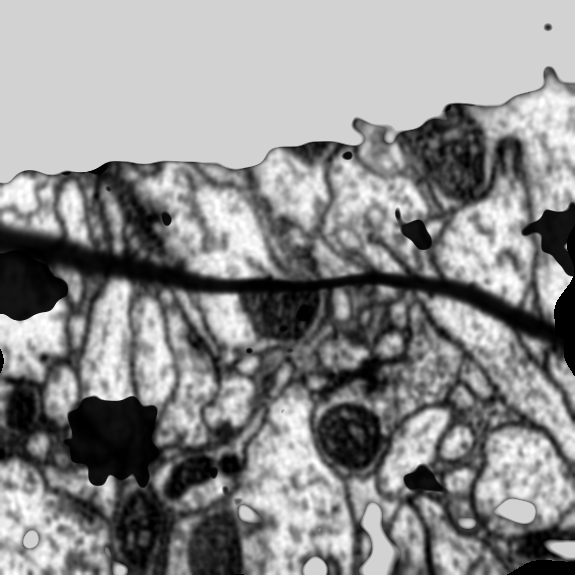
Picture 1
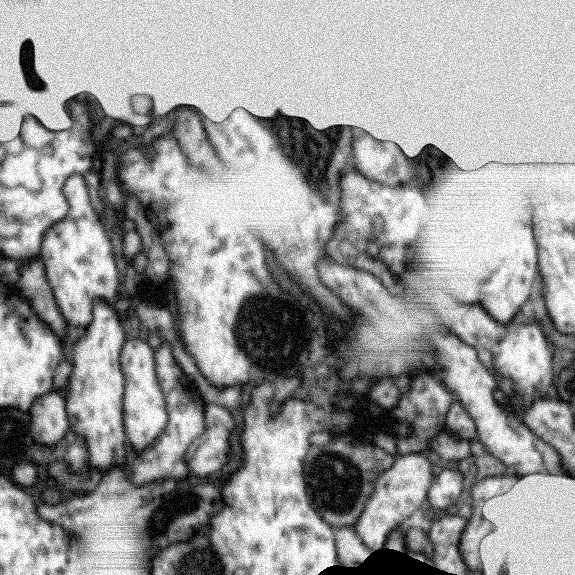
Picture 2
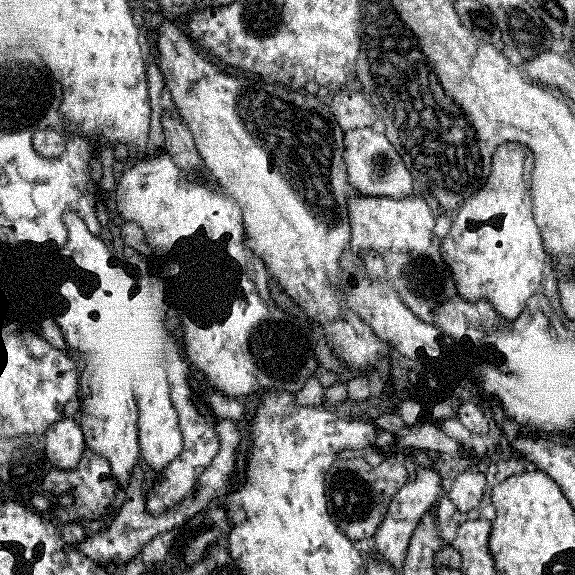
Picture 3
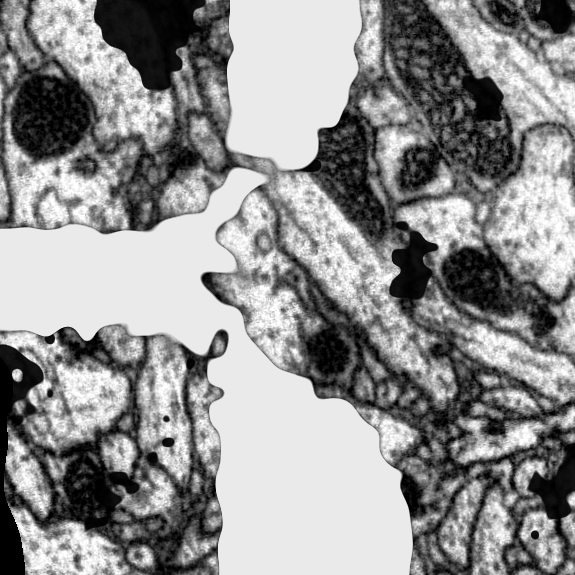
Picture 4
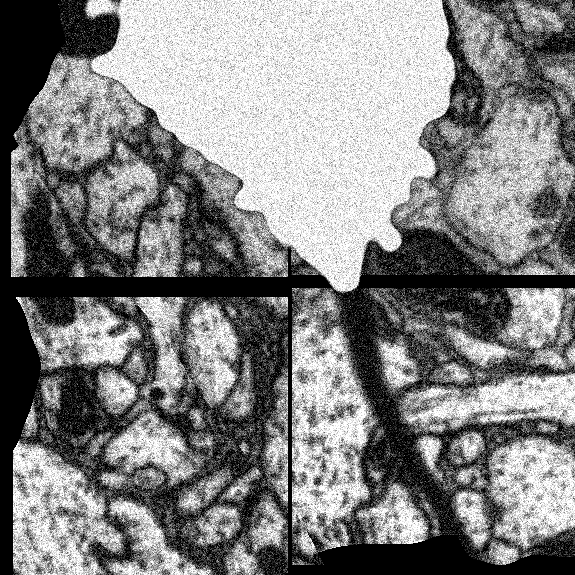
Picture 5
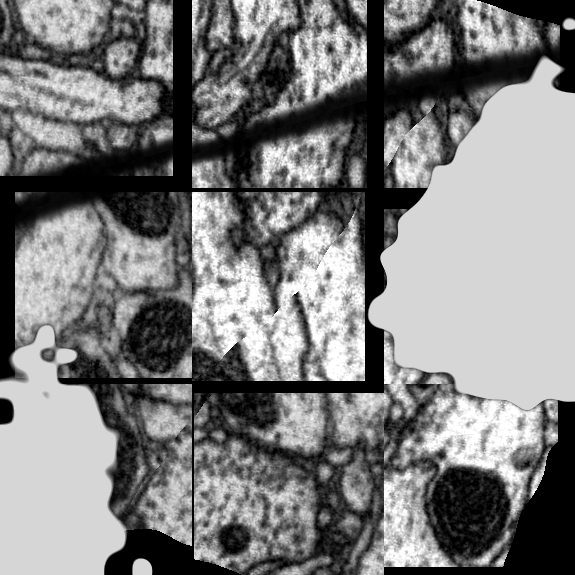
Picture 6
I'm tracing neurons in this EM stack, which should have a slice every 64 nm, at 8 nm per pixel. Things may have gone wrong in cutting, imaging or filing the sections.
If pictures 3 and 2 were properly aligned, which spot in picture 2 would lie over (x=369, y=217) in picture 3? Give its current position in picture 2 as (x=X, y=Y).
(x=368, y=207)

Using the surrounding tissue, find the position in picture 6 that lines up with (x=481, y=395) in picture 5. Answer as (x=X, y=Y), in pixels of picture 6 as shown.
(x=101, y=105)

